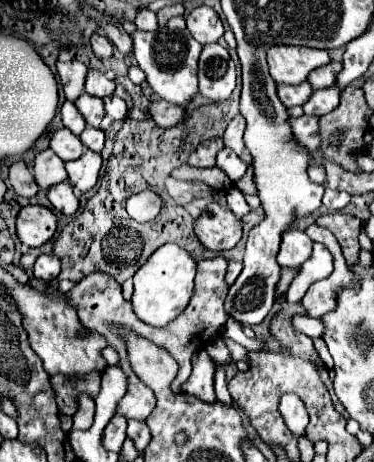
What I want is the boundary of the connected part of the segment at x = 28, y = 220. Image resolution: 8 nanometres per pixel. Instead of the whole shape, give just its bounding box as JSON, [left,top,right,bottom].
[17,205,57,247]

